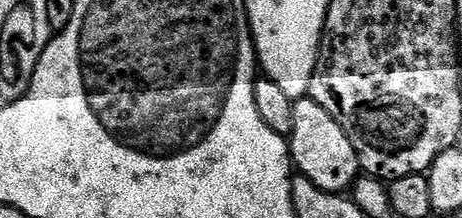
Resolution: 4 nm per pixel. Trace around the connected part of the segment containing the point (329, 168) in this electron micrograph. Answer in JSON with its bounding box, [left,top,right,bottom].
[287,100,362,193]

